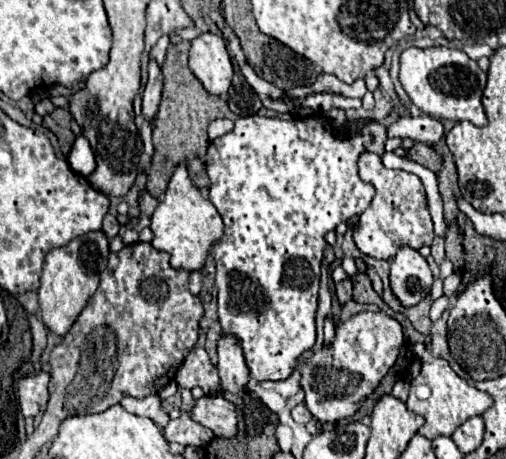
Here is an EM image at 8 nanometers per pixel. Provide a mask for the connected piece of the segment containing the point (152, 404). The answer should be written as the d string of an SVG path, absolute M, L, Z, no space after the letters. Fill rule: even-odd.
M152 394L152 396L146 396L146 398L142 398L142 400L138 400L138 398L124 398L122 402L120 402L128 412L132 412L132 414L136 414L136 416L146 416L146 418L152 418L158 426L164 428L168 424L168 414L164 412L164 408L162 408L162 400L158 398L158 394Z

